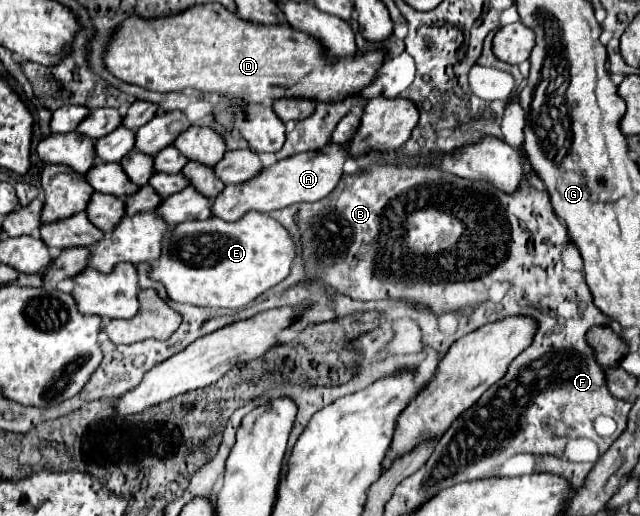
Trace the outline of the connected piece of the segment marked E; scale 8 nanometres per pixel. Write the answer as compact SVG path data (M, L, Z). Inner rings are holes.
M247 212L237 222L219 218L177 224L163 240L163 256L151 264L151 278L167 288L173 302L211 308L243 308L283 282L295 260L295 242L287 228L261 212Z

